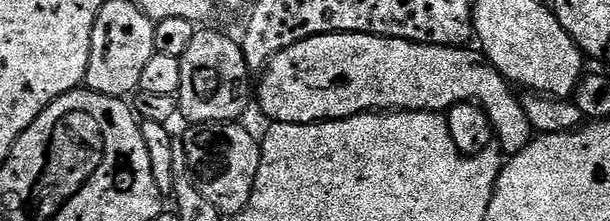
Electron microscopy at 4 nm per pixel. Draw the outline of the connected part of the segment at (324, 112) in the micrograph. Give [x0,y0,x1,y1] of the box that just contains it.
[254,31,534,157]

